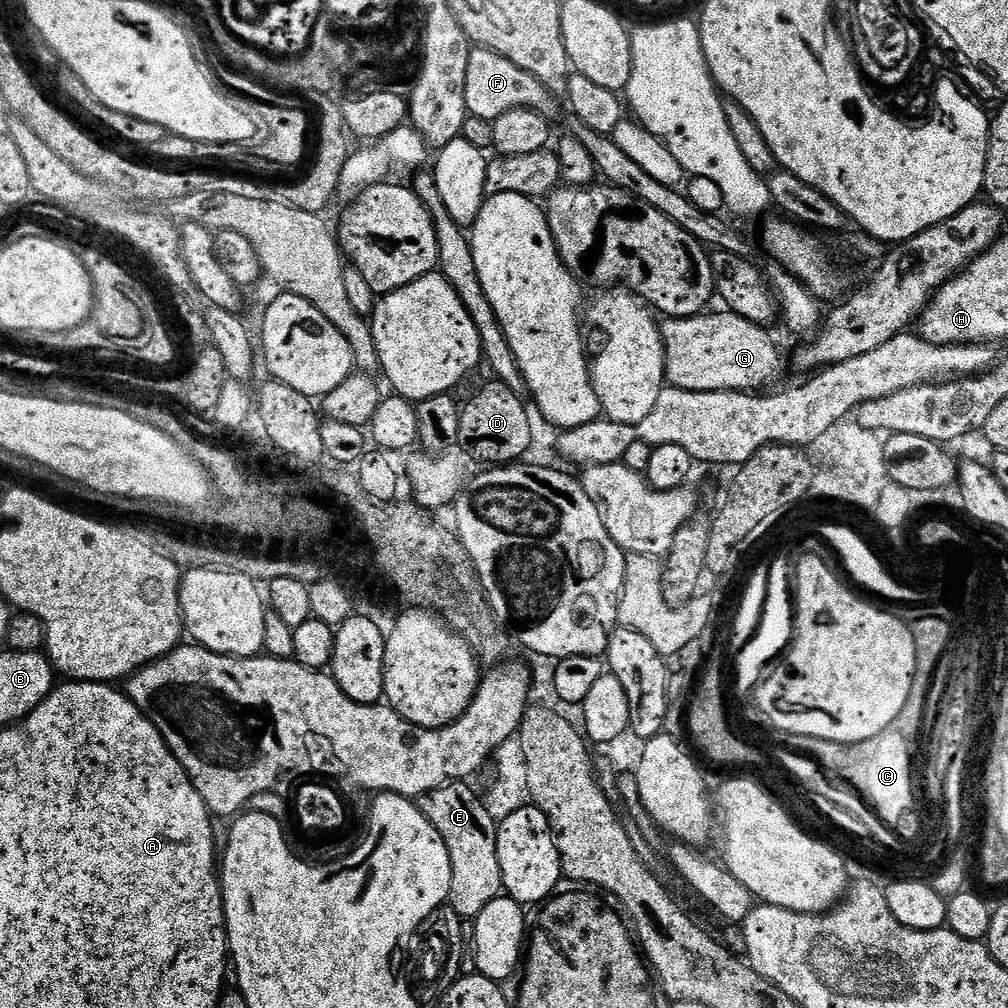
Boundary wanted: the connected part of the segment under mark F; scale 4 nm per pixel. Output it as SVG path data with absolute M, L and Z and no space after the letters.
M479 46L472 48L470 62L466 66L466 106L468 115L477 116L486 121L494 121L502 114L519 108L533 108L543 116L555 117L557 97L534 78L534 74L526 74L522 66L514 66L510 58L502 58L502 54L492 52L489 48Z

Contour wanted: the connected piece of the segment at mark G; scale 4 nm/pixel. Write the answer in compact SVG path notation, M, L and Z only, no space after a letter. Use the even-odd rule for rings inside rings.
M727 310L705 311L698 316L668 318L660 324L664 343L666 366L664 375L667 383L674 388L691 392L747 392L755 393L763 384L768 384L780 372L780 352L774 341L768 337L767 327L746 322L738 314Z

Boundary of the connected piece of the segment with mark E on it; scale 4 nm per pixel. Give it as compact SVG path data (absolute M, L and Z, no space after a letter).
M453 782L419 797L420 813L438 830L450 854L450 894L447 903L457 912L460 920L475 920L490 902L502 895L504 879L502 866L498 866L496 829L498 820L488 812L487 803L476 797L468 782Z

